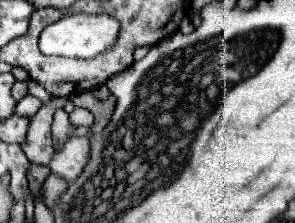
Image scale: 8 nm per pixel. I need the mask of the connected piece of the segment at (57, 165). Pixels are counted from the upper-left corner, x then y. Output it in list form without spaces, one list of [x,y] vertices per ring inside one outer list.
[[[72,137],[60,153],[54,155],[50,169],[66,179],[68,183],[74,183],[78,175],[84,171],[86,163],[90,159],[90,139],[88,137]]]

